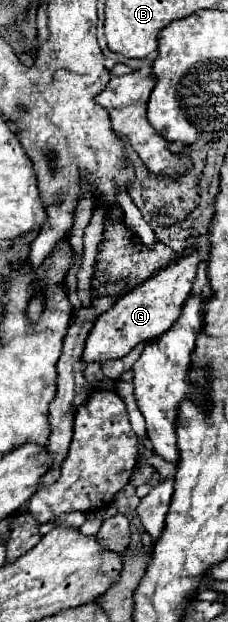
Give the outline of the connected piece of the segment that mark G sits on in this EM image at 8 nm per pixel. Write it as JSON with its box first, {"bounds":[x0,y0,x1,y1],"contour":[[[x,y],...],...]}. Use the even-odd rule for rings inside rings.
{"bounds":[82,252,200,364],"contour":[[[196,252],[186,254],[180,260],[176,260],[172,266],[168,266],[168,268],[160,270],[156,276],[148,278],[144,284],[136,286],[126,296],[118,298],[116,304],[108,312],[104,312],[98,318],[98,322],[94,324],[94,328],[86,340],[82,360],[86,364],[90,364],[90,362],[104,364],[106,360],[118,360],[118,358],[126,356],[138,344],[150,342],[150,340],[162,336],[162,332],[166,332],[178,320],[178,316],[182,312],[182,304],[190,296],[198,264],[200,264],[200,258]]]}

